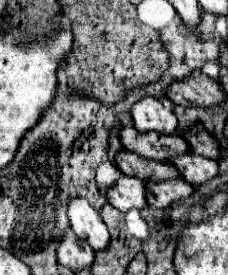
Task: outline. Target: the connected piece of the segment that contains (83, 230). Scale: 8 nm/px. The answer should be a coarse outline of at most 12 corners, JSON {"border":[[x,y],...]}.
{"border":[[86,200],[70,202],[68,218],[74,234],[106,250],[110,234],[100,212]]}

